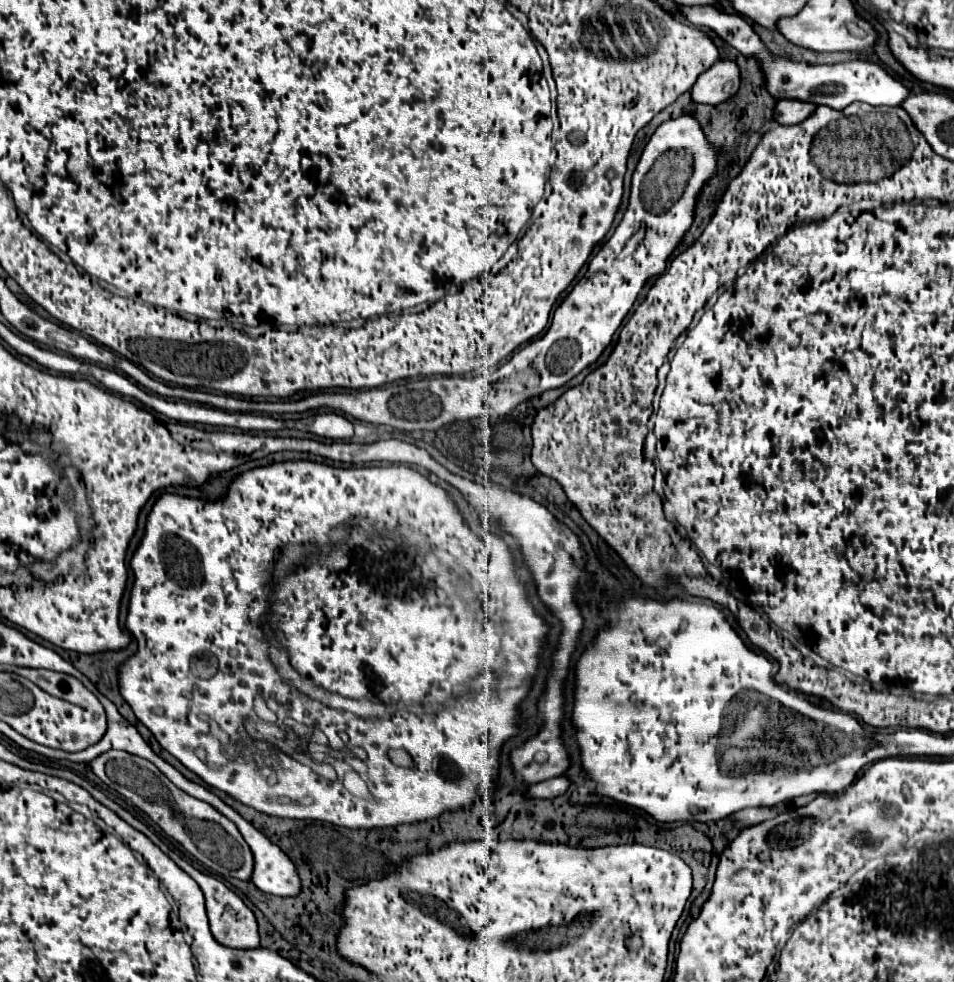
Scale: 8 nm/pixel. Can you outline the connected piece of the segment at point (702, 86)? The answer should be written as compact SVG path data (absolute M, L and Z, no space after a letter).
M717 61L691 89L693 103L719 105L739 89L739 71L733 61Z

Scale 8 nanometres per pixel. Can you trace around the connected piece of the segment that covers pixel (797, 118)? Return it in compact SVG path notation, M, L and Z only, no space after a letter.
M783 99L775 105L775 121L779 125L797 125L813 113L815 105L803 105L803 101Z

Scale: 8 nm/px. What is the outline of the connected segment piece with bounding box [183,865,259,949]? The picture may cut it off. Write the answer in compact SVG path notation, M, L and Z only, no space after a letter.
M183 865L183 869L197 881L197 885L201 887L201 891L205 895L209 929L211 929L211 935L215 937L215 941L221 943L221 945L227 945L227 947L235 947L235 949L255 949L255 947L259 947L257 921L255 921L255 915L251 913L251 909L217 877L199 873L197 869L193 869L189 865Z

